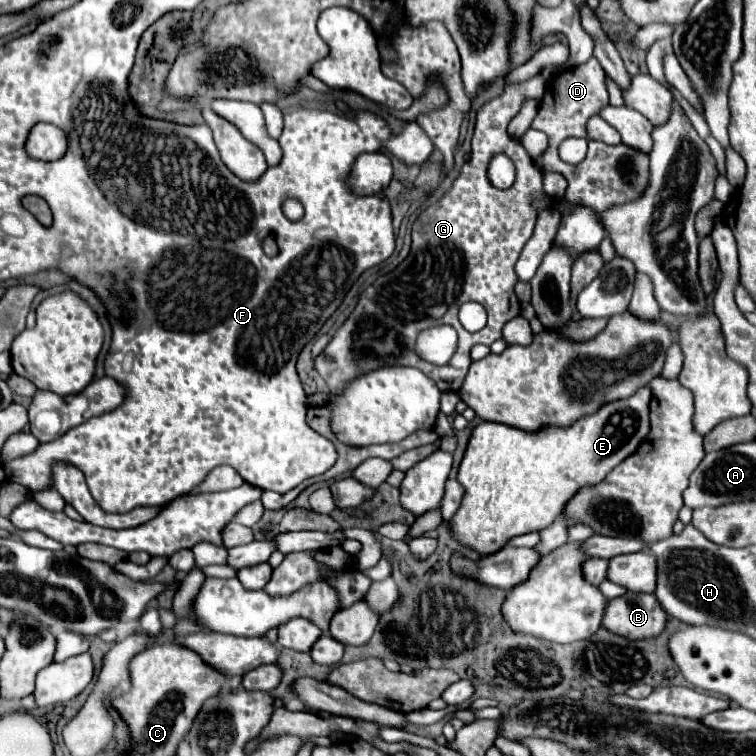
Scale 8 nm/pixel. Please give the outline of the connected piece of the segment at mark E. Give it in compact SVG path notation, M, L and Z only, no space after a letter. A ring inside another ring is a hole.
M645 386L637 390L631 398L605 404L595 414L577 420L569 428L547 426L539 432L523 432L509 428L505 424L481 422L473 428L467 452L459 466L457 480L465 488L463 502L457 514L447 522L451 536L481 556L499 552L513 536L539 532L553 524L553 520L563 512L565 504L585 486L599 484L621 460L631 456L641 440L649 434L649 400L651 390Z

